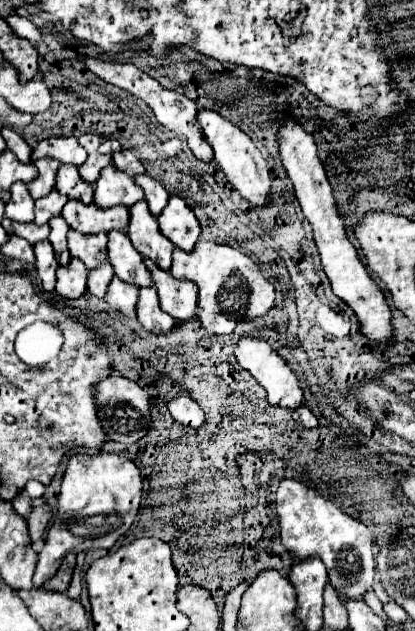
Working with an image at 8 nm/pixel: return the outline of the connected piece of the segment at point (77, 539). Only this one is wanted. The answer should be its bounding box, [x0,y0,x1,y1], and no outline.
[33,454,143,588]

